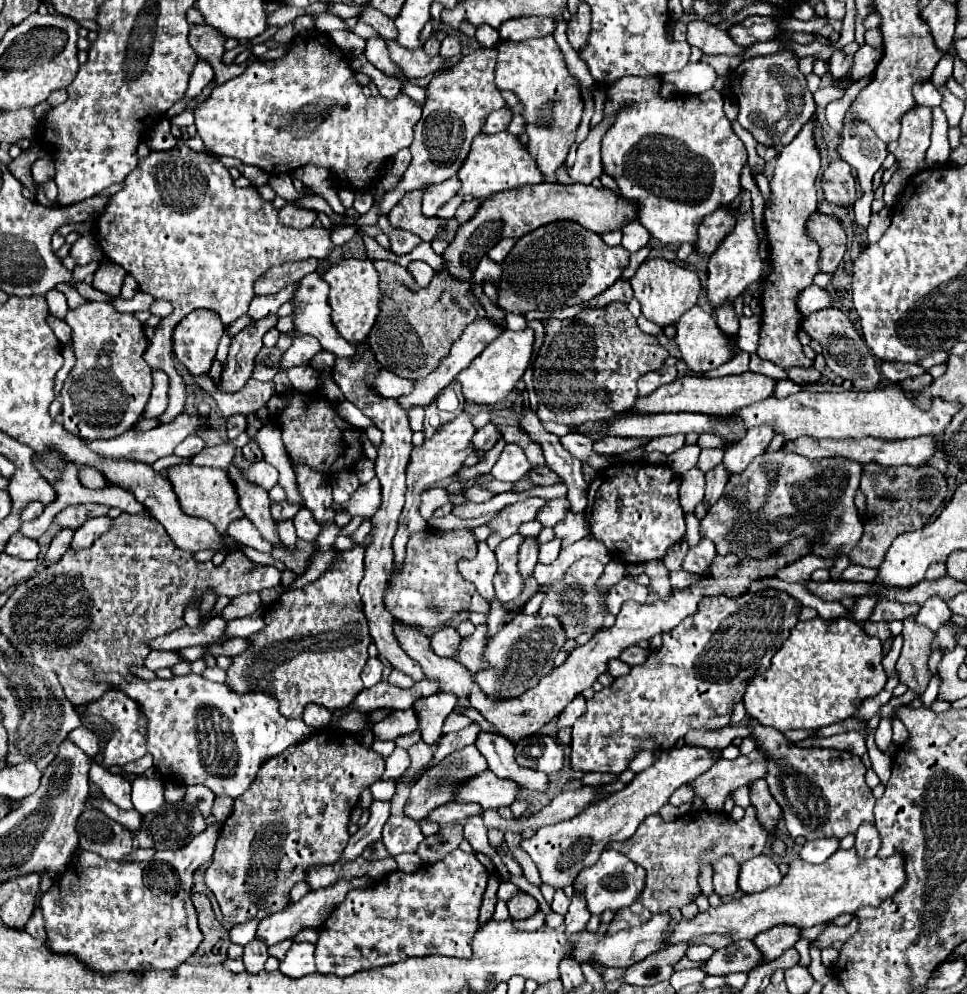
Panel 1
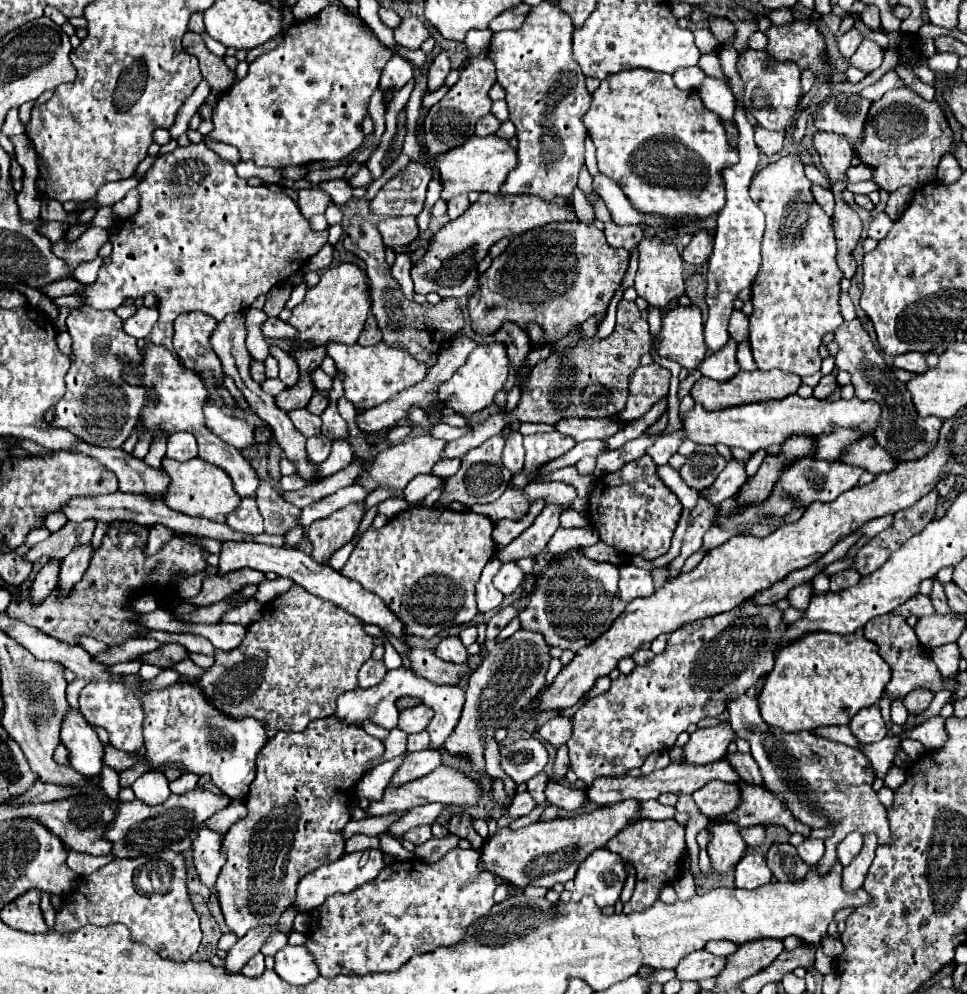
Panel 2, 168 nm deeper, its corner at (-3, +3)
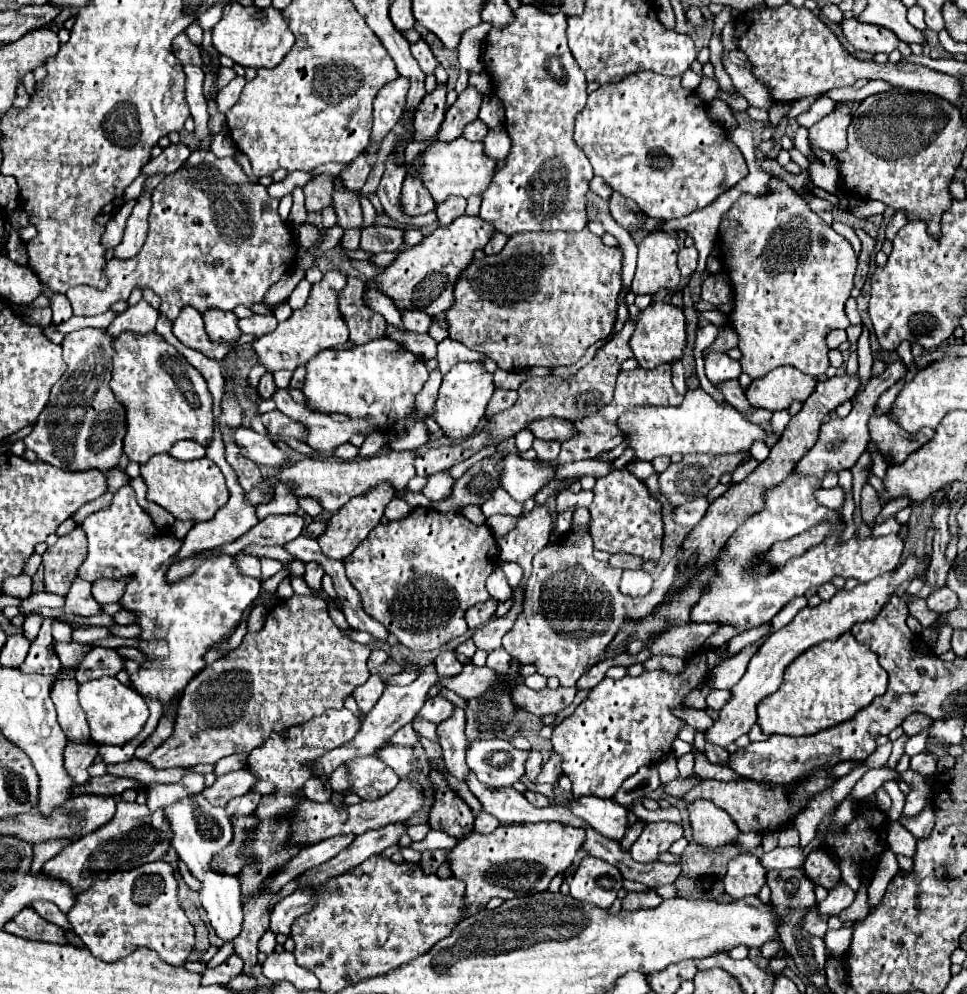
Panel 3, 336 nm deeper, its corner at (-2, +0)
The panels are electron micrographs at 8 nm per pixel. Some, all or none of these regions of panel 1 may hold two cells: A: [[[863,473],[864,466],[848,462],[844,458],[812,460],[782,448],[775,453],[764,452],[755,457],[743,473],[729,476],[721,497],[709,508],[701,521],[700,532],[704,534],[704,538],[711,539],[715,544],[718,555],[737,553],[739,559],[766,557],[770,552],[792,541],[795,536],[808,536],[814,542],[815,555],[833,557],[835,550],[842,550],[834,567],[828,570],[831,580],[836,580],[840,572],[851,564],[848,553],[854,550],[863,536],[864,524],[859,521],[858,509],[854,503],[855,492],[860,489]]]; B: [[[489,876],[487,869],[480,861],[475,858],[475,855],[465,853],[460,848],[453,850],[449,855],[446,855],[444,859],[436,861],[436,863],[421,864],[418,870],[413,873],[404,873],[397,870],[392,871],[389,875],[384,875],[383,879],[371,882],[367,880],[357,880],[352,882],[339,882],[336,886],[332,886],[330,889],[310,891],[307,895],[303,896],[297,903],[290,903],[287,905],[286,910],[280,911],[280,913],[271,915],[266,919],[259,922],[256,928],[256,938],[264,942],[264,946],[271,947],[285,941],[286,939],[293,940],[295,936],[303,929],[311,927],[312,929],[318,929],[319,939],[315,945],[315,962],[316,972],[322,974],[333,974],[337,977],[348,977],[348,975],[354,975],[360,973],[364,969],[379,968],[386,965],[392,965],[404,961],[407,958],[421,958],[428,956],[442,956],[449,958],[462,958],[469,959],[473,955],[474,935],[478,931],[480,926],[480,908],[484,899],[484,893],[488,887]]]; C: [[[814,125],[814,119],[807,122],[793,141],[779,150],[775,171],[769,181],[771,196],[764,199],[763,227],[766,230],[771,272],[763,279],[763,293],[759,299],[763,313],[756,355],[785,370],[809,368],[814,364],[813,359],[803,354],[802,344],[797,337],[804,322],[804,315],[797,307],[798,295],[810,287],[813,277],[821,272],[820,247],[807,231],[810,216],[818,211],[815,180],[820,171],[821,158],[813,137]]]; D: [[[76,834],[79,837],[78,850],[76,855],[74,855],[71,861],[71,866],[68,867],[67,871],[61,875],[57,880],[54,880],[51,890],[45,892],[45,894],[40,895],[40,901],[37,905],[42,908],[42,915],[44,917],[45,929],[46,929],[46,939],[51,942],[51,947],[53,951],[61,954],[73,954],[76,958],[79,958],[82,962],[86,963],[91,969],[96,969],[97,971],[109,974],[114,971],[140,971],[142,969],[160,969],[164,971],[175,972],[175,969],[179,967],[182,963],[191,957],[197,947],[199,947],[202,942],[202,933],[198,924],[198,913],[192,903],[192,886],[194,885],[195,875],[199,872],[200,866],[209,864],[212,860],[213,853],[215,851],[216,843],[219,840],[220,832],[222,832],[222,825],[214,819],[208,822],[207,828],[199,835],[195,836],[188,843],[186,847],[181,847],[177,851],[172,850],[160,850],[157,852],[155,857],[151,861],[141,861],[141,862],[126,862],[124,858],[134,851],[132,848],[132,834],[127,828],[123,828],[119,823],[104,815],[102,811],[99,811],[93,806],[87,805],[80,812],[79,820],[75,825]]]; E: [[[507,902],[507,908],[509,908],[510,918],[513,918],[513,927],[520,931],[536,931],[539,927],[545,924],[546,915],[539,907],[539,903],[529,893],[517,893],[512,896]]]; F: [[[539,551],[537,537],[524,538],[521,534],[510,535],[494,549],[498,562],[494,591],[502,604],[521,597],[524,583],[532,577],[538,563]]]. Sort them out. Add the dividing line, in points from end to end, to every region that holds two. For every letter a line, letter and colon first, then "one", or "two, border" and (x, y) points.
A: one
B: two, border (372, 882), (366, 887), (352, 887), (317, 928)
C: one
D: two, border (78, 850), (91, 851), (107, 859), (124, 861)
E: two, border (538, 905), (531, 916), (514, 920)
F: two, border (524, 538), (517, 549), (517, 567), (525, 580)

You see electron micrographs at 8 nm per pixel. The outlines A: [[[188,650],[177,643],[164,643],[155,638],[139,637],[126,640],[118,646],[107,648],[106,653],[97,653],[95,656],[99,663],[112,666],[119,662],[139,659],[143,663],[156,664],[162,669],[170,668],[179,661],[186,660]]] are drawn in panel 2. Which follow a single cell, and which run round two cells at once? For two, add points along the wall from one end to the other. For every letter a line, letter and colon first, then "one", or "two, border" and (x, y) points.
A: two, border (165, 643), (152, 651), (143, 653), (139, 658)

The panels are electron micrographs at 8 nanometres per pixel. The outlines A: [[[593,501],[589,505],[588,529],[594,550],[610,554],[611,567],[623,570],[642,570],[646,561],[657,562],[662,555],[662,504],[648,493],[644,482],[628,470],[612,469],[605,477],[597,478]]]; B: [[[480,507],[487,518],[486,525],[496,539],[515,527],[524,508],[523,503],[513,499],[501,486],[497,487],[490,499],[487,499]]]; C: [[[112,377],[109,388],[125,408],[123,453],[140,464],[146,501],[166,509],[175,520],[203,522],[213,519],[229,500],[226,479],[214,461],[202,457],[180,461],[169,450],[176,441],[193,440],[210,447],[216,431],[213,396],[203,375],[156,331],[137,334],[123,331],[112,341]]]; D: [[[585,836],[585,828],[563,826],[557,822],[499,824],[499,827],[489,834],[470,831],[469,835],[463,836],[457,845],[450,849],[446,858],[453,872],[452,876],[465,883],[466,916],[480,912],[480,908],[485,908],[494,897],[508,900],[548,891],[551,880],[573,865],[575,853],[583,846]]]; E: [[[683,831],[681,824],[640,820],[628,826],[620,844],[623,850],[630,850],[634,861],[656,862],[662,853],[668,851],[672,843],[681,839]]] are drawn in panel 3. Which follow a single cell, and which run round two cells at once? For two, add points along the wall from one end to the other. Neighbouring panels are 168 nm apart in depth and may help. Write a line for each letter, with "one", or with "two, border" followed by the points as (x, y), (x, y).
A: two, border (610, 555), (616, 552), (625, 552), (636, 554), (645, 561)
B: two, border (486, 517), (495, 513), (518, 517)
C: two, border (168, 453), (154, 454), (140, 464)
D: one
E: two, border (648, 822), (630, 845), (630, 849)

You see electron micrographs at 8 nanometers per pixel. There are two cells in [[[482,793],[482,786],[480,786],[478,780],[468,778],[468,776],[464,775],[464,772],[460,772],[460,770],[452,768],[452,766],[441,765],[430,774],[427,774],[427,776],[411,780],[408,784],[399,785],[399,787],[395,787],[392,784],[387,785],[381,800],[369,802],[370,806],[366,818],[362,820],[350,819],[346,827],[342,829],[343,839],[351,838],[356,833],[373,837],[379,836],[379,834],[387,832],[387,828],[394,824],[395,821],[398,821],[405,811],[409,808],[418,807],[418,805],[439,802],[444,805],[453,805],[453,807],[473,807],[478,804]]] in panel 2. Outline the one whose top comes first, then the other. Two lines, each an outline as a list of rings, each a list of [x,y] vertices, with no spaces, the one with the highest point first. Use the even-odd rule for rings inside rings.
[[[441,765],[434,769],[433,772],[430,772],[430,774],[427,774],[427,776],[422,776],[422,778],[417,778],[417,780],[411,780],[408,784],[399,785],[399,787],[395,787],[392,784],[387,785],[381,800],[369,802],[370,806],[367,811],[367,816],[375,817],[389,815],[397,811],[405,812],[409,808],[434,802],[450,806],[453,805],[453,807],[473,807],[478,804],[482,793],[482,786],[480,786],[478,780],[468,778],[468,776],[464,775],[464,772],[460,772],[460,770],[452,768],[452,766]]]
[[[397,811],[389,815],[367,816],[362,820],[350,819],[346,827],[342,829],[343,839],[351,838],[351,836],[356,833],[373,837],[379,836],[379,834],[387,832],[387,828],[389,828],[391,824],[394,824],[395,821],[398,821],[403,813],[403,811]]]

